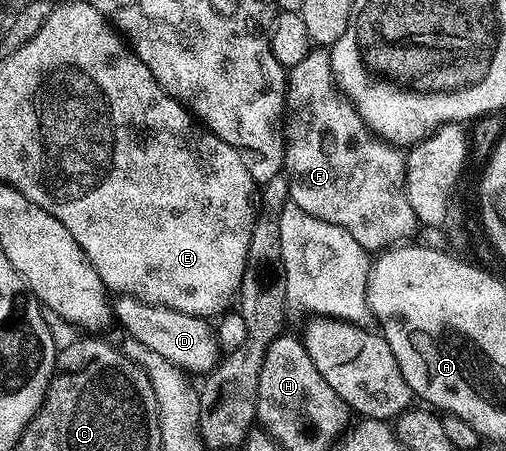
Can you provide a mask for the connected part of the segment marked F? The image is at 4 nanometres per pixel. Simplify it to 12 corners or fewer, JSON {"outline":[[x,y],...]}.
{"outline":[[331,52],[287,70],[290,205],[368,252],[421,223],[402,149],[337,91]]}

